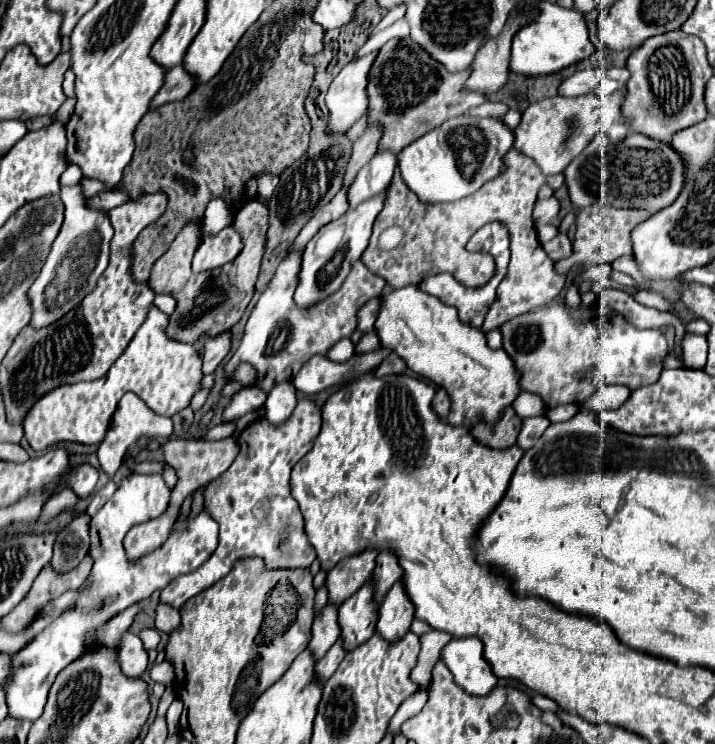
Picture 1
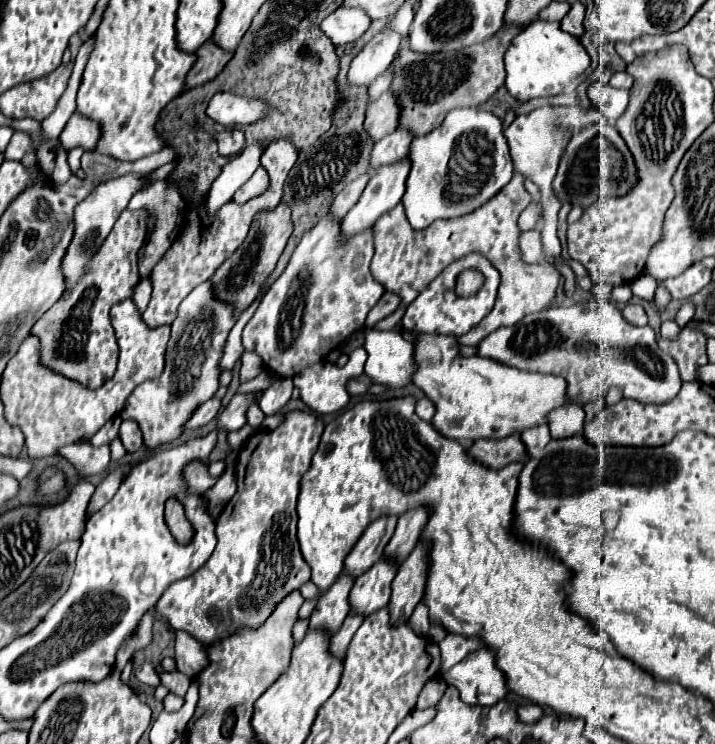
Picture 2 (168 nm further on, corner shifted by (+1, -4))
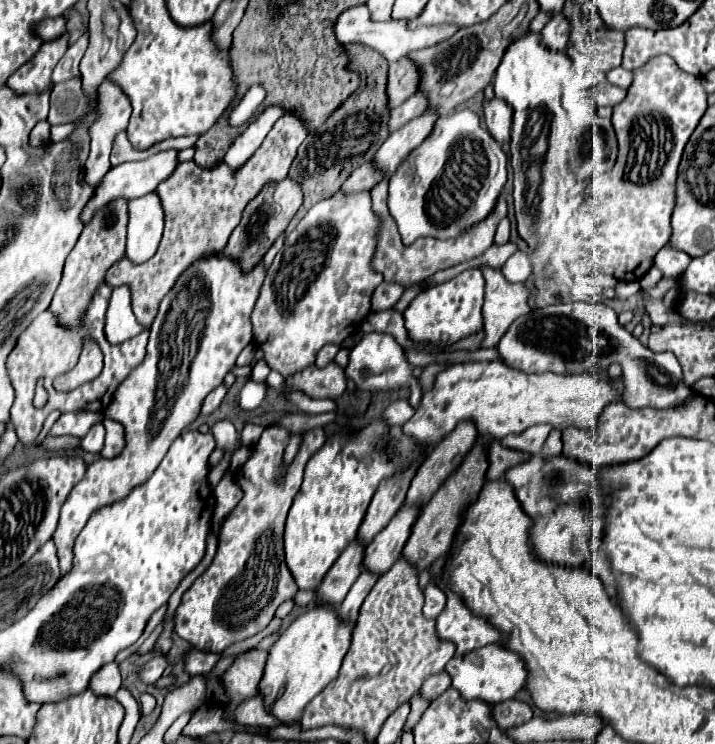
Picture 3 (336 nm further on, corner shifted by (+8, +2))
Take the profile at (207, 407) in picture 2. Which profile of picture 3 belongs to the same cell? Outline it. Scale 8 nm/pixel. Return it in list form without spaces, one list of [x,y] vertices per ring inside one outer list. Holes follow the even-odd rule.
[[[219,385],[217,389],[213,389],[213,391],[207,395],[207,399],[205,399],[205,403],[203,403],[201,413],[203,413],[203,415],[213,413],[213,411],[215,411],[215,409],[221,405],[221,401],[223,401],[225,393],[227,393],[227,387],[225,387],[225,385]]]

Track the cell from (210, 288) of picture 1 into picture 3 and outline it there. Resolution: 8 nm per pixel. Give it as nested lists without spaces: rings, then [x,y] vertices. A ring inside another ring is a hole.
[[[283,179],[279,183],[267,183],[261,193],[249,201],[249,205],[243,211],[241,223],[235,227],[235,231],[229,237],[227,247],[223,249],[225,255],[237,259],[243,267],[243,271],[251,271],[267,253],[267,249],[275,243],[275,239],[285,231],[291,217],[297,213],[297,209],[303,203],[303,191],[301,185],[293,179]],[[245,241],[247,241],[247,253],[245,253]]]

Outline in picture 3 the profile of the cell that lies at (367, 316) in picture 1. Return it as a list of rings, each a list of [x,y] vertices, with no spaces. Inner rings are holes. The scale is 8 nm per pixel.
[[[383,281],[383,283],[375,289],[375,293],[373,293],[371,297],[371,309],[373,309],[373,311],[391,309],[391,307],[397,303],[397,299],[401,297],[403,291],[405,291],[405,289],[403,289],[399,283],[387,283],[387,281]]]

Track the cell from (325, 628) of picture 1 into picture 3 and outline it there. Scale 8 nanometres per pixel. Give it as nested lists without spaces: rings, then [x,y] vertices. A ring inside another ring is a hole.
[[[359,539],[347,545],[347,549],[341,553],[341,557],[335,561],[335,565],[325,575],[317,591],[319,601],[325,601],[337,607],[345,599],[347,591],[351,589],[351,585],[357,581],[357,577],[363,571],[363,549],[365,545],[359,543]]]

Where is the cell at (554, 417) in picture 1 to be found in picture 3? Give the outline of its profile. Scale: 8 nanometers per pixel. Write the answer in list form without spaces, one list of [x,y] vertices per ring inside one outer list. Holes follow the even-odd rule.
[[[553,429],[551,435],[549,435],[549,439],[545,441],[545,445],[543,445],[543,449],[541,449],[539,455],[541,455],[543,459],[557,457],[557,455],[561,453],[561,447],[563,447],[563,443],[561,443],[561,429]]]

